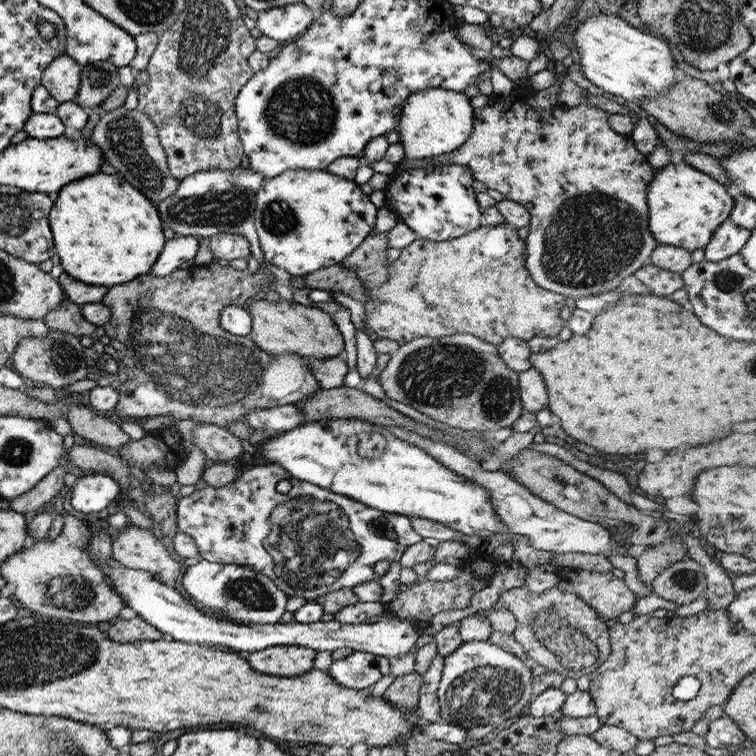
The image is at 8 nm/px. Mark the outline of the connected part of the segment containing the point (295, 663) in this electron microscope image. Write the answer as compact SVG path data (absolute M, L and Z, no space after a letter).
M276 645L249 653L246 661L254 671L293 678L313 668L314 654L309 647Z

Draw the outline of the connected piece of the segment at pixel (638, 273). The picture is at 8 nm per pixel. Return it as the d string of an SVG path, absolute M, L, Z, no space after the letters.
M648 263L639 267L633 273L633 276L647 287L651 295L658 297L668 296L684 286L679 274Z

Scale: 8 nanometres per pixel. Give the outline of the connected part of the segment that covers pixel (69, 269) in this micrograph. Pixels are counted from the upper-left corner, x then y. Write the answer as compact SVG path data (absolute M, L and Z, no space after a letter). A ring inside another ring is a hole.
M95 173L61 187L48 212L63 274L88 285L118 285L149 273L166 241L152 202L119 176Z

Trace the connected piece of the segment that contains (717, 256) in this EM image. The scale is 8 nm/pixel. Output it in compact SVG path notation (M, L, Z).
M729 220L723 221L715 229L715 232L711 233L711 238L702 248L704 260L715 262L737 254L745 244L749 233L750 230L741 228Z

